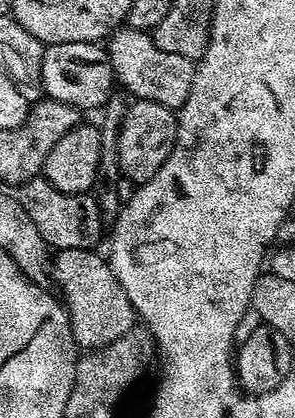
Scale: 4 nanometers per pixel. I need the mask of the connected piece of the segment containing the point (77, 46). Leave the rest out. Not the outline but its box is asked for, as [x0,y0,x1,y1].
[42,43,116,113]

